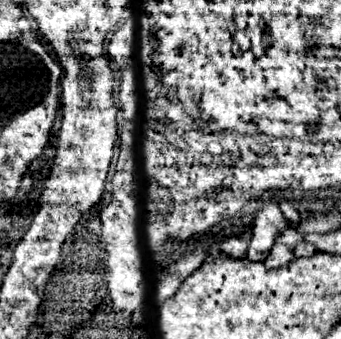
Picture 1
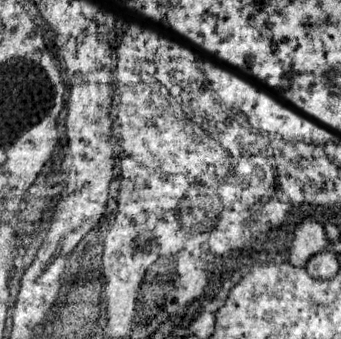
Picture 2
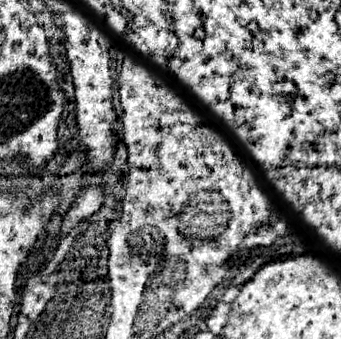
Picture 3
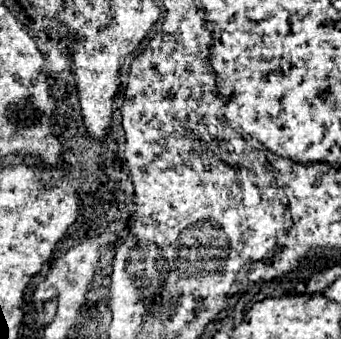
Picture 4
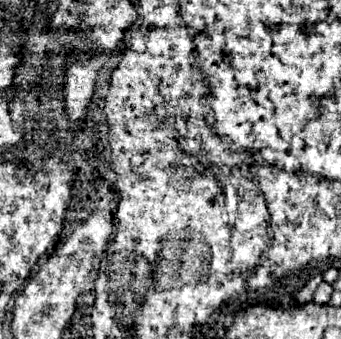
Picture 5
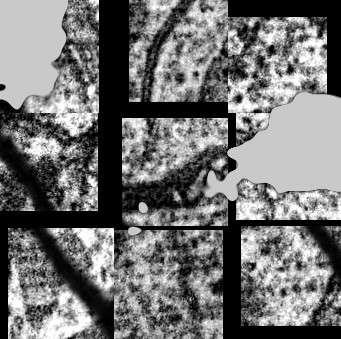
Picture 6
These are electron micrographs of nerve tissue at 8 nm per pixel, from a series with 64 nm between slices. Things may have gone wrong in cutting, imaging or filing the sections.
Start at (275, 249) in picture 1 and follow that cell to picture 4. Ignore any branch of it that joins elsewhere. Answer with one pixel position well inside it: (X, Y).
(337, 291)

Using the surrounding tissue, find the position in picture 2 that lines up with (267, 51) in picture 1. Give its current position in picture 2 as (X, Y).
(288, 80)

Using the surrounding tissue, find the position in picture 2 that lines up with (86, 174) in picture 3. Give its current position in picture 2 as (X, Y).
(80, 176)

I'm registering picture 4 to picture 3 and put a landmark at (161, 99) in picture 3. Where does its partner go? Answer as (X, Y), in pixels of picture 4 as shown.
(161, 126)

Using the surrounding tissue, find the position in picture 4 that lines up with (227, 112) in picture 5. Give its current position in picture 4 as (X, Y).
(247, 106)

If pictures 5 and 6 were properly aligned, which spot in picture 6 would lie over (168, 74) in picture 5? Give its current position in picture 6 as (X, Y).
(147, 306)

